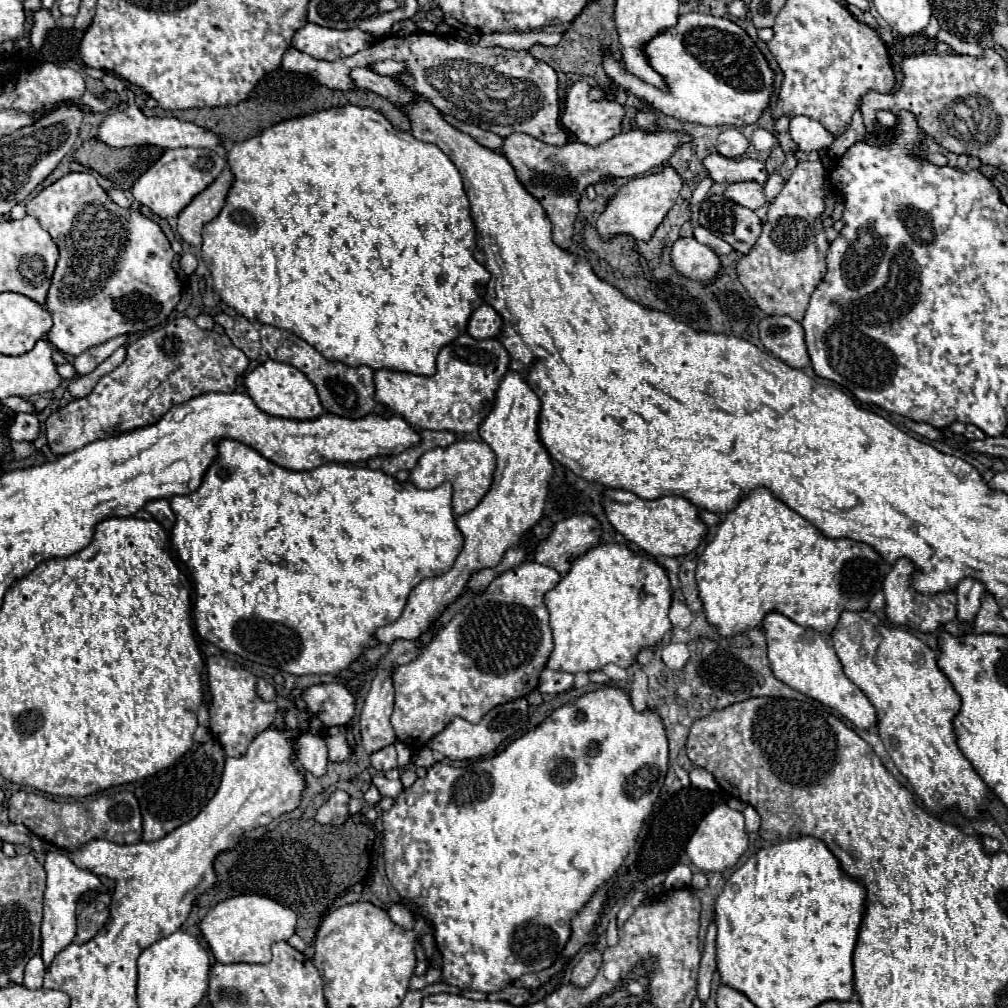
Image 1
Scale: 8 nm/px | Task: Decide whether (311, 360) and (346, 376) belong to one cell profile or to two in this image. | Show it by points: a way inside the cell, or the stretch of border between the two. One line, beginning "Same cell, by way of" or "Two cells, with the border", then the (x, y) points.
Same cell, by way of (310, 362)

